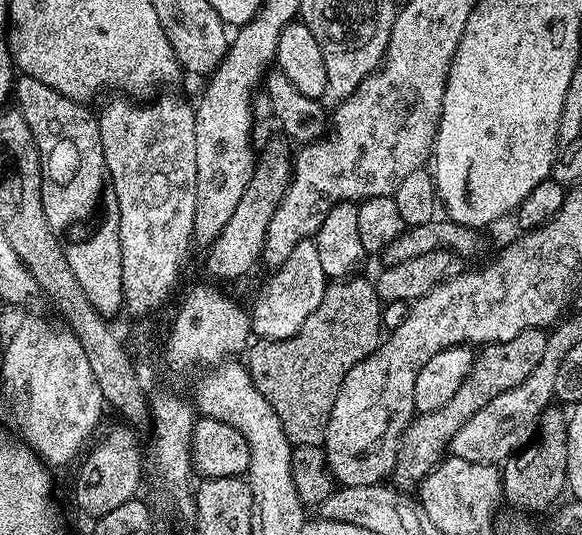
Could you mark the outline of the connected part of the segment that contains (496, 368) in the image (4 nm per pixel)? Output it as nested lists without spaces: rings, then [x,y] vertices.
[[[531,329],[530,331],[522,331],[522,335],[514,335],[514,339],[506,339],[493,345],[483,346],[475,354],[462,387],[458,387],[458,391],[454,391],[454,399],[450,399],[445,405],[438,407],[438,411],[413,416],[410,424],[404,428],[396,451],[395,484],[400,487],[419,486],[420,480],[427,477],[429,471],[435,469],[444,460],[449,452],[454,435],[458,435],[458,427],[462,427],[462,423],[466,423],[466,419],[470,419],[470,415],[474,415],[474,411],[486,407],[486,403],[490,403],[490,399],[498,399],[498,395],[502,395],[502,391],[510,391],[510,387],[518,387],[518,383],[522,383],[522,379],[526,379],[526,375],[530,375],[530,371],[534,371],[534,367],[538,367],[538,362],[546,351],[547,338],[548,333],[545,330]]]

